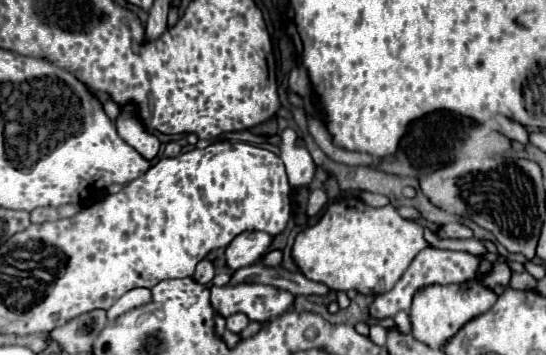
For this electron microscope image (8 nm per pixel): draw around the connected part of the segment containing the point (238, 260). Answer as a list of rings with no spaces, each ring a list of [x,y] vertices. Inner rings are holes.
[[[243,232],[225,248],[227,266],[231,270],[239,270],[243,266],[255,264],[271,250],[271,244],[273,236],[267,232]]]

